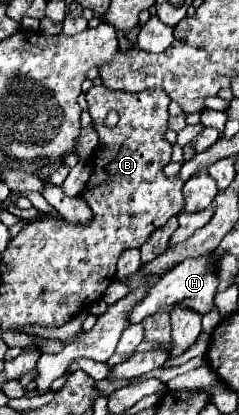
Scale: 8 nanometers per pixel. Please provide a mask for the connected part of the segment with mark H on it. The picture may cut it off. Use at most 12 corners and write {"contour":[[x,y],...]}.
{"contour":[[187,259],[129,313],[141,323],[175,305],[213,309],[219,277],[209,259]]}

